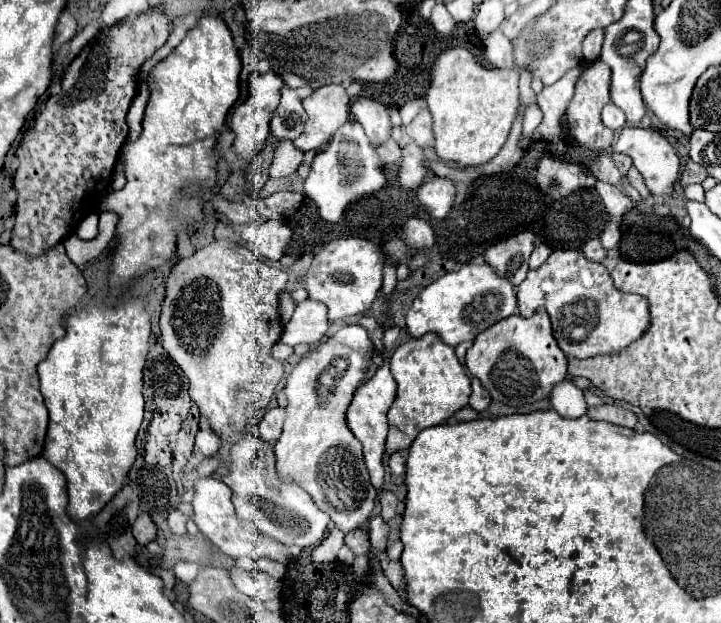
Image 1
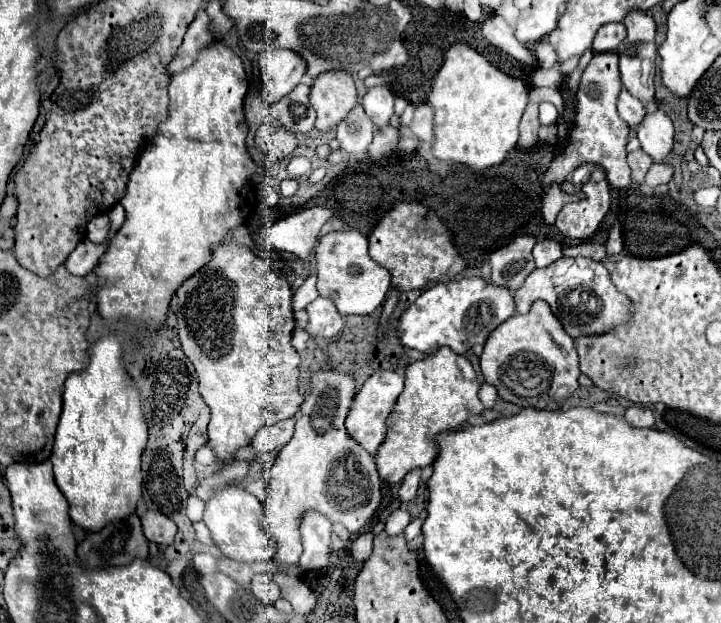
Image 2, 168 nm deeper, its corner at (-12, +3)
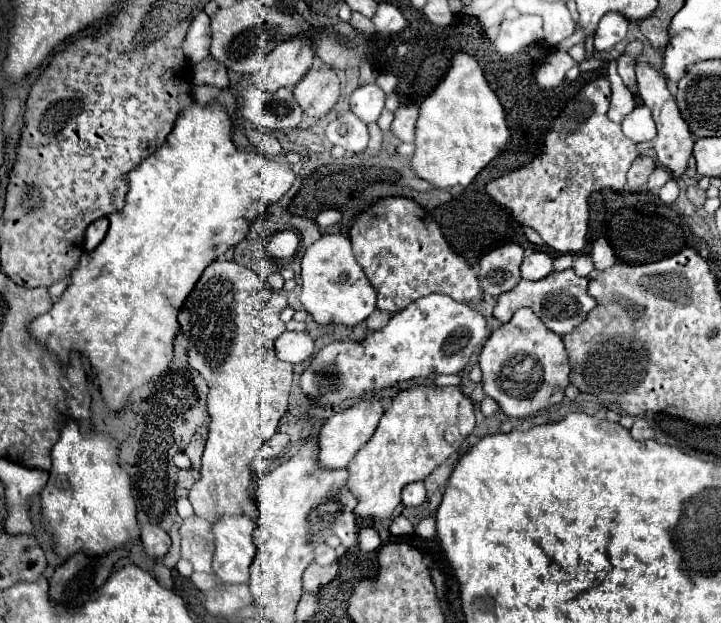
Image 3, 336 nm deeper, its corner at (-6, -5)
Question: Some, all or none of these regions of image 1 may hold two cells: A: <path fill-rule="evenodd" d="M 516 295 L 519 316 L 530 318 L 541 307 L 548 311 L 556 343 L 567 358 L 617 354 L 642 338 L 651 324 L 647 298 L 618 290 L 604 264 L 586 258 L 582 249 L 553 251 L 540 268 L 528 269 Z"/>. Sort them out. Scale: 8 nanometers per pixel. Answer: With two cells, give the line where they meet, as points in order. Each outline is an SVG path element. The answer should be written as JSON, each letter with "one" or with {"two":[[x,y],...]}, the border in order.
{"A":"one"}

